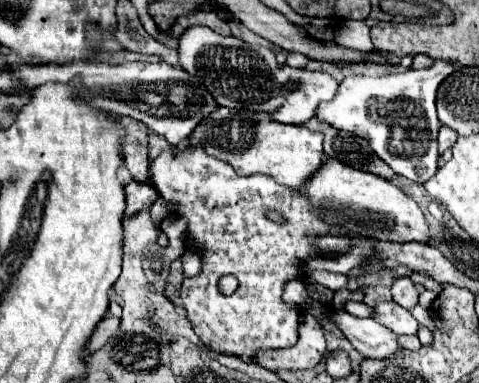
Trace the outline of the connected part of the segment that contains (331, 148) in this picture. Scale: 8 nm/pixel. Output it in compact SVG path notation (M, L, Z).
M310 120L304 124L308 130L314 130L314 132L322 132L324 134L324 150L330 158L336 158L352 168L358 168L358 170L364 170L364 172L372 172L376 176L382 176L382 178L394 178L396 174L390 170L390 166L386 166L374 152L372 148L368 146L366 140L362 138L356 138L348 132L340 132L340 130L334 130L332 126L326 126L324 122L318 122L318 120Z

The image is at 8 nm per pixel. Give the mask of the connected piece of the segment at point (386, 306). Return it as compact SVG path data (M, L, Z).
M376 302L372 318L378 324L394 330L396 334L416 334L418 330L418 322L414 320L414 316L396 302Z

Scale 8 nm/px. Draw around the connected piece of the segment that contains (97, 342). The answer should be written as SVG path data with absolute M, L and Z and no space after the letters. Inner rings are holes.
M104 318L94 328L94 334L90 336L90 342L86 344L86 352L96 352L98 348L102 348L108 342L108 338L112 338L118 332L118 324L120 324L118 318Z

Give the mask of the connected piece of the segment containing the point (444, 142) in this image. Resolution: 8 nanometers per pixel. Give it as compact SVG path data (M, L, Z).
M442 126L442 128L440 128L440 136L438 136L438 146L440 146L440 150L452 148L454 142L456 142L456 138L458 138L458 134L456 134L454 130L450 130L448 126Z

